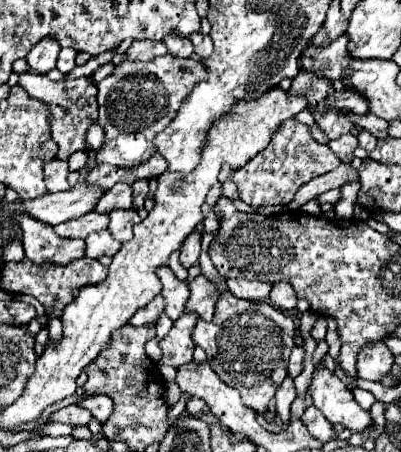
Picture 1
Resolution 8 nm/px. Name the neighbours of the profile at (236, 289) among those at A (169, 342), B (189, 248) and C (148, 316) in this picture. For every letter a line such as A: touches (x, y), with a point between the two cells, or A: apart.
A: apart
B: apart
C: apart

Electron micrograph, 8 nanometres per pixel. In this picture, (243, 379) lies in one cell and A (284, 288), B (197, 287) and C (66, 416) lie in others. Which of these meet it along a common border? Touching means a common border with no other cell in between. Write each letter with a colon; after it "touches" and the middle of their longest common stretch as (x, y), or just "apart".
A: touches (275, 307)
B: touches (213, 311)
C: apart

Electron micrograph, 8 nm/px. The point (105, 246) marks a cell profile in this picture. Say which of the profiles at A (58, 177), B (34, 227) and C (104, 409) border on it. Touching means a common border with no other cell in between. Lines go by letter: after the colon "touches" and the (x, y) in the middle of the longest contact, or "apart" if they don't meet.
A: apart
B: touches (85, 247)
C: apart

